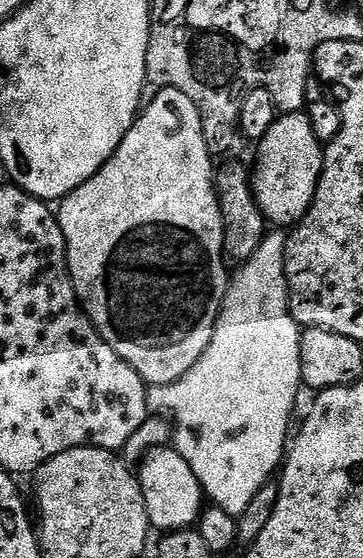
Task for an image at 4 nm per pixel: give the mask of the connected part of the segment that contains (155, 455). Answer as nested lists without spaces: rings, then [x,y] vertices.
[[[173,446],[152,449],[137,464],[138,484],[144,493],[144,505],[148,509],[151,528],[158,533],[180,531],[193,528],[204,506],[204,496],[200,481],[192,473],[188,461]]]

